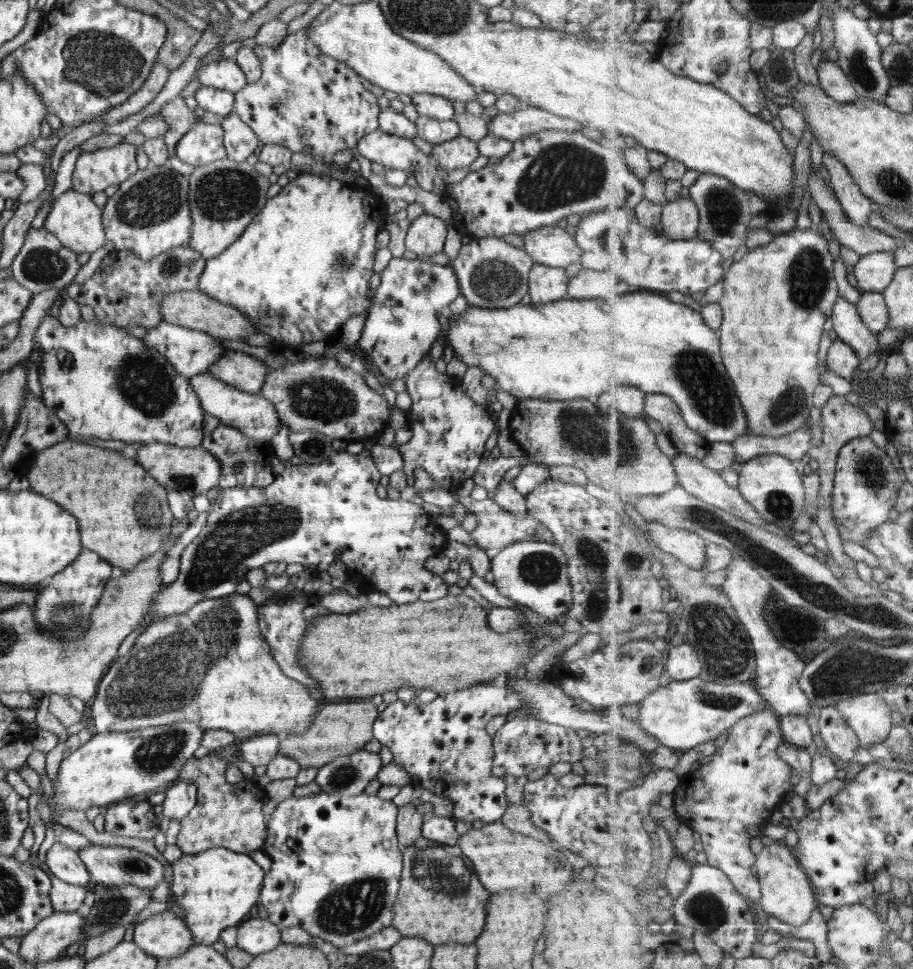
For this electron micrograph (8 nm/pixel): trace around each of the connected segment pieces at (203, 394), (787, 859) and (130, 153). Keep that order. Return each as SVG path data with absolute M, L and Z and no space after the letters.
M210 372L192 376L189 383L198 395L198 399L200 399L203 412L219 418L221 425L236 428L238 431L245 432L249 438L265 443L272 442L275 436L279 434L281 421L276 407L259 393L242 392L226 384L226 382L214 378Z
M784 840L766 845L759 854L758 873L763 882L761 903L765 913L795 926L805 926L813 920L822 903L810 873L795 855L793 847L786 845Z
M125 141L107 149L82 152L72 173L74 190L93 195L128 180L139 170L136 152L136 146Z

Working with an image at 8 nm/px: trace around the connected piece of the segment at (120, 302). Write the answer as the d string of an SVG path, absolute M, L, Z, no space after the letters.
M193 246L172 247L158 256L143 261L129 252L110 251L93 276L82 284L70 282L66 295L78 304L86 304L94 310L100 324L114 324L120 328L150 328L164 321L160 301L166 295L178 291L198 289L198 280L206 261Z

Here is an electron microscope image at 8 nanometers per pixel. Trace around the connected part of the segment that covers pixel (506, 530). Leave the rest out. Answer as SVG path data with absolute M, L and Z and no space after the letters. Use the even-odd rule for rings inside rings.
M488 498L472 500L467 508L477 519L477 527L470 532L470 536L478 549L500 552L512 542L551 539L550 531L530 514L527 513L526 517L516 517L514 513L503 510Z

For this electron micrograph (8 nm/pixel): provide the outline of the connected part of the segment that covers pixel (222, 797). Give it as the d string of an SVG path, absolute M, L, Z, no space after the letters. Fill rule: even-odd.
M211 753L202 758L188 759L182 767L178 780L190 780L197 787L197 803L188 816L182 818L176 842L184 855L198 854L210 848L228 848L249 855L260 850L266 840L267 824L262 813L266 793L263 787L246 778L235 784L228 783L225 779L228 766L232 766L230 760Z

